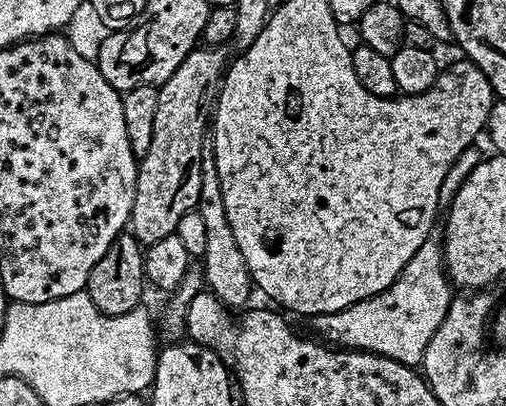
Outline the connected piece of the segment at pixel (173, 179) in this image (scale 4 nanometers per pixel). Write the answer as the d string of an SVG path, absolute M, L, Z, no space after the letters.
M207 45L196 47L168 75L163 85L157 86L156 127L152 131L152 143L148 143L148 151L138 162L138 178L136 179L136 195L130 212L129 232L133 233L139 245L145 247L152 243L160 243L164 235L172 235L185 213L197 210L200 199L200 171L202 170L202 145L208 140L208 122L212 117L212 102L222 84L223 76L228 68L232 53L226 45Z

